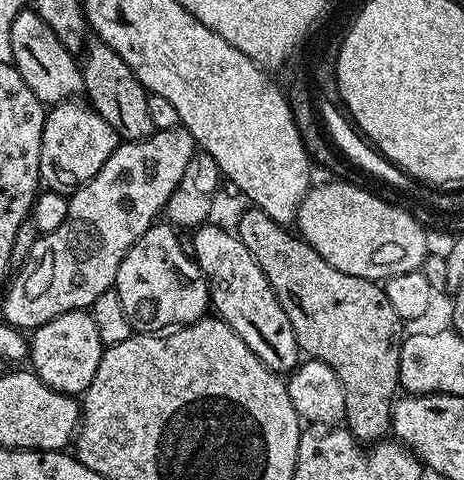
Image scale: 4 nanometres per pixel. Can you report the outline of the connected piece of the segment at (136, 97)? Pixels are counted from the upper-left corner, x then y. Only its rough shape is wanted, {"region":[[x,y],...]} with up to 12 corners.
{"region":[[104,42],[81,50],[82,93],[120,139],[151,135],[149,91]]}

